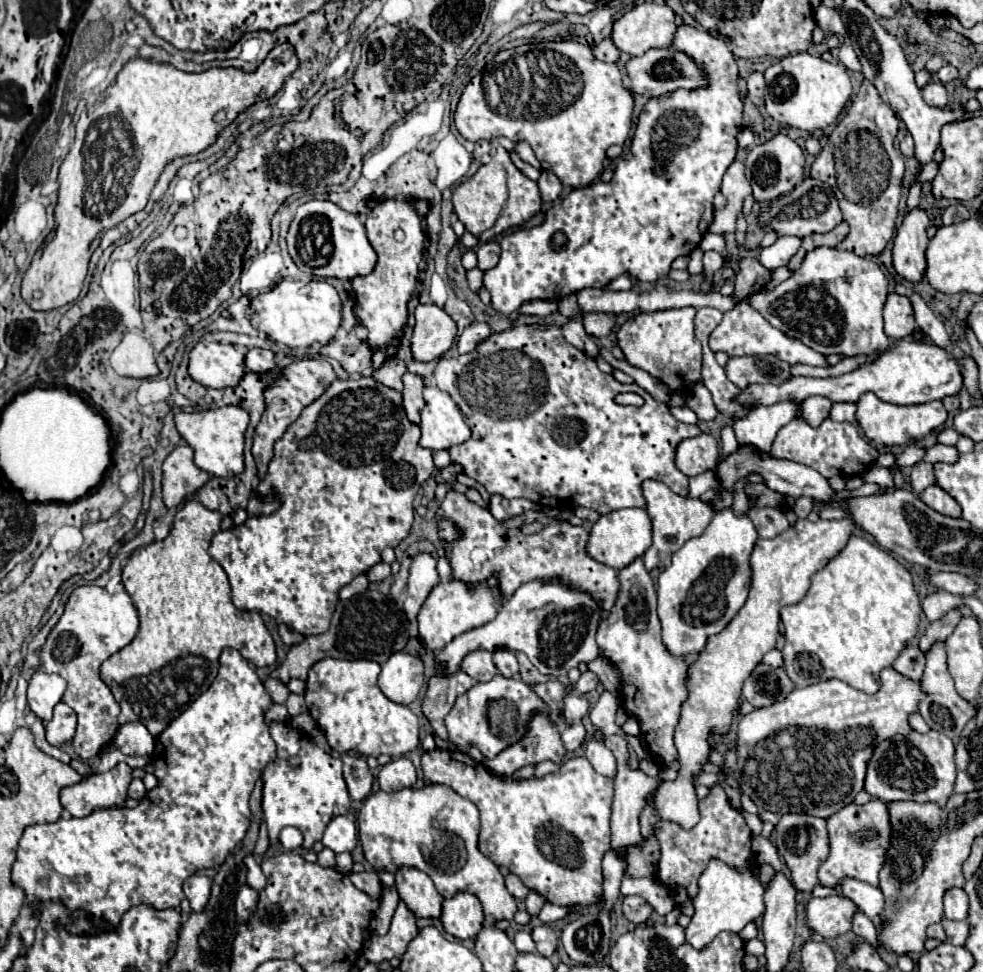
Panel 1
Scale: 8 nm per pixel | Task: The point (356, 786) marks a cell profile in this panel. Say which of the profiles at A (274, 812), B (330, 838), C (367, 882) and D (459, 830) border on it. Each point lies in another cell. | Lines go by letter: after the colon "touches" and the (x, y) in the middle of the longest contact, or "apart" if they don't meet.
A: touches (344, 778)
B: apart
C: apart
D: touches (367, 796)

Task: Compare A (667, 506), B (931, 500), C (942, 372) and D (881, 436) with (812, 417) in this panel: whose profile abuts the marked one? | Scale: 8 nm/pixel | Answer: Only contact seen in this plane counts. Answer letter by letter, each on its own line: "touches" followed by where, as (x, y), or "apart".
A: apart
B: apart
C: touches (818, 395)
D: apart

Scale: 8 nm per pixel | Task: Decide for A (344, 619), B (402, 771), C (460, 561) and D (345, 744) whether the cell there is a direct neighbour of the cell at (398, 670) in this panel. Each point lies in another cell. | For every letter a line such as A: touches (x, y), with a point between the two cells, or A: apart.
A: touches (391, 655)
B: apart
C: apart
D: touches (385, 695)

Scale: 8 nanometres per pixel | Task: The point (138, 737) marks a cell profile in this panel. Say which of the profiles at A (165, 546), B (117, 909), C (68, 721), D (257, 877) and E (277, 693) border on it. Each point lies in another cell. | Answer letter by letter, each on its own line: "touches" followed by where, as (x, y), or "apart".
A: touches (141, 724)
B: touches (154, 748)
C: apart
D: apart
E: apart

